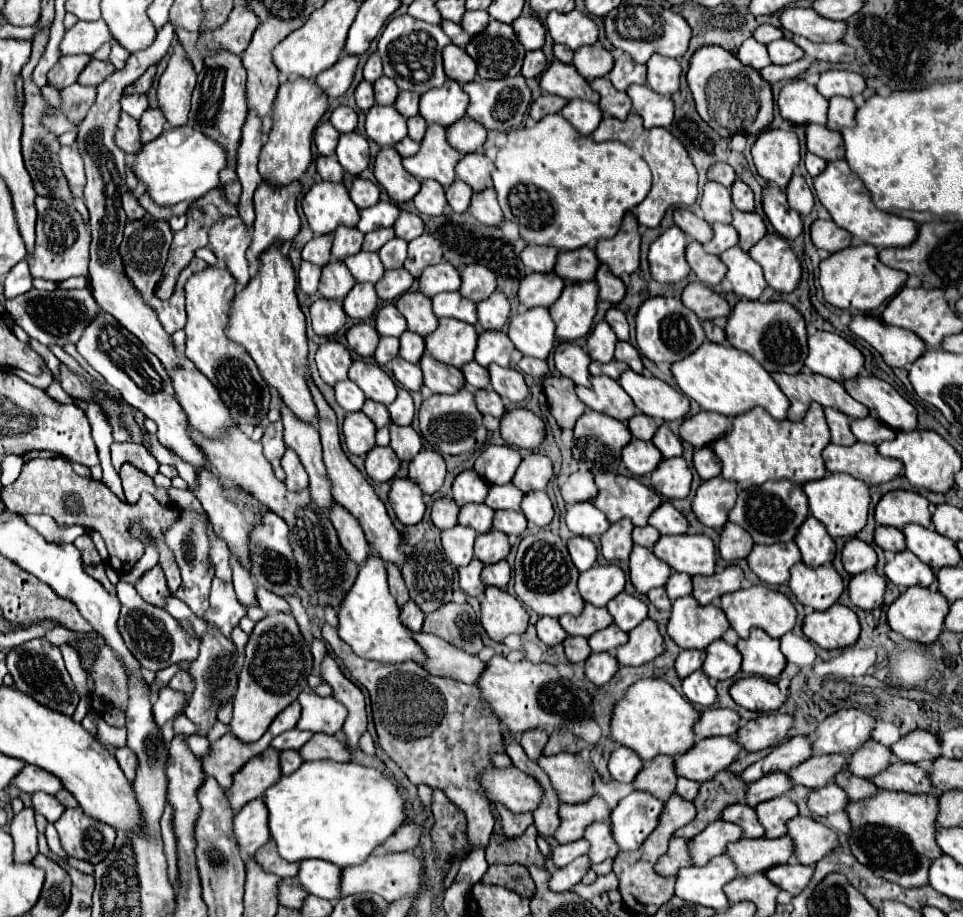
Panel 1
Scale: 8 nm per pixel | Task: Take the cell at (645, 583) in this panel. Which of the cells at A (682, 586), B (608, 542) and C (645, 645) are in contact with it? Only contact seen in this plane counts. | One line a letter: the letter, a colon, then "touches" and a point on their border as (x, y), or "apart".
A: touches (668, 578)
B: touches (630, 552)
C: apart

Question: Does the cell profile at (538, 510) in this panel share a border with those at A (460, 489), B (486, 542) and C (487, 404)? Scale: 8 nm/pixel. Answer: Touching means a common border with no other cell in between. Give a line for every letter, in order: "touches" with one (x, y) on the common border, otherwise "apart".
A: apart
B: apart
C: apart

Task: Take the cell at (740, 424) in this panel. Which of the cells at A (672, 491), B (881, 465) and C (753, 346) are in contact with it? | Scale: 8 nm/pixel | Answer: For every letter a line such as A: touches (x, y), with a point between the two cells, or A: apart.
A: apart
B: touches (823, 458)
C: apart

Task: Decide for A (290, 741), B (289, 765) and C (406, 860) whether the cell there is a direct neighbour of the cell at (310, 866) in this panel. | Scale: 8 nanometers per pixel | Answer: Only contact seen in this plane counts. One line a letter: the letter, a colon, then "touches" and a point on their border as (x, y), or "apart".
A: apart
B: apart
C: touches (339, 883)

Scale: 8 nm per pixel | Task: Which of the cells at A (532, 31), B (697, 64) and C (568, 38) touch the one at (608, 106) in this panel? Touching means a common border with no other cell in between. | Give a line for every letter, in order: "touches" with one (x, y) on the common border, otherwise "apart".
A: apart
B: apart
C: apart

